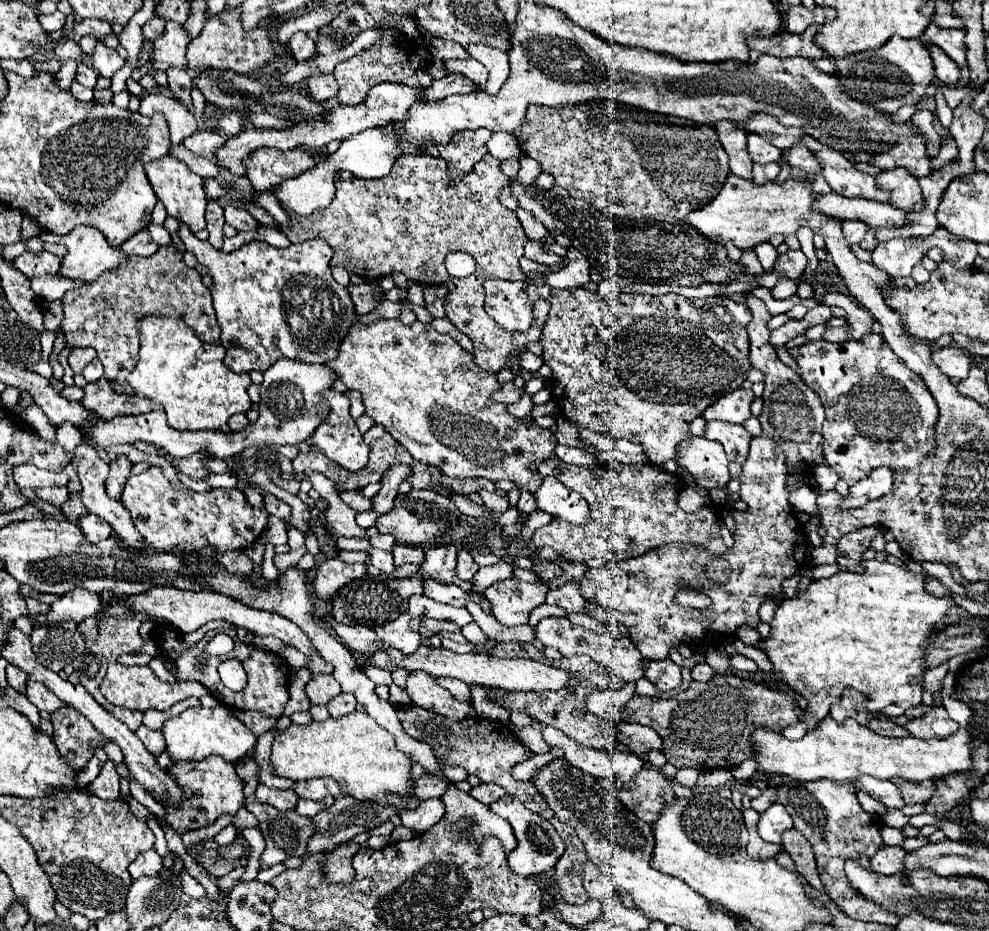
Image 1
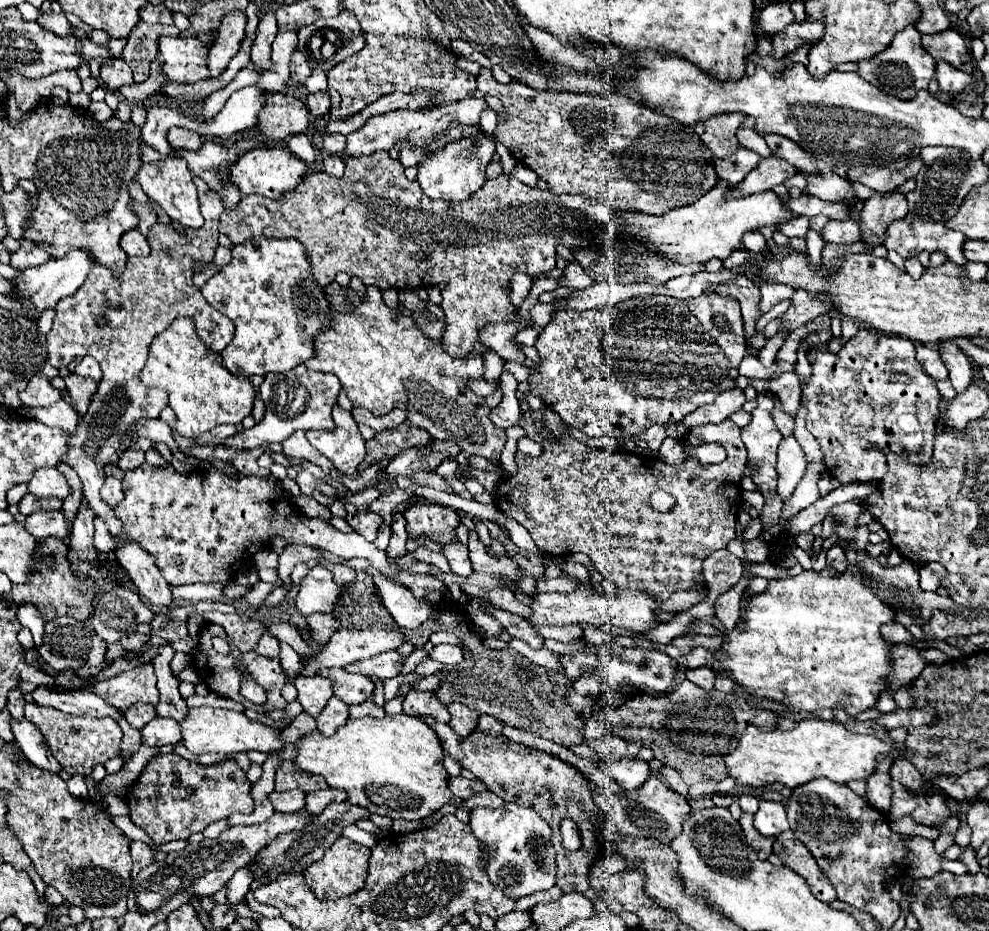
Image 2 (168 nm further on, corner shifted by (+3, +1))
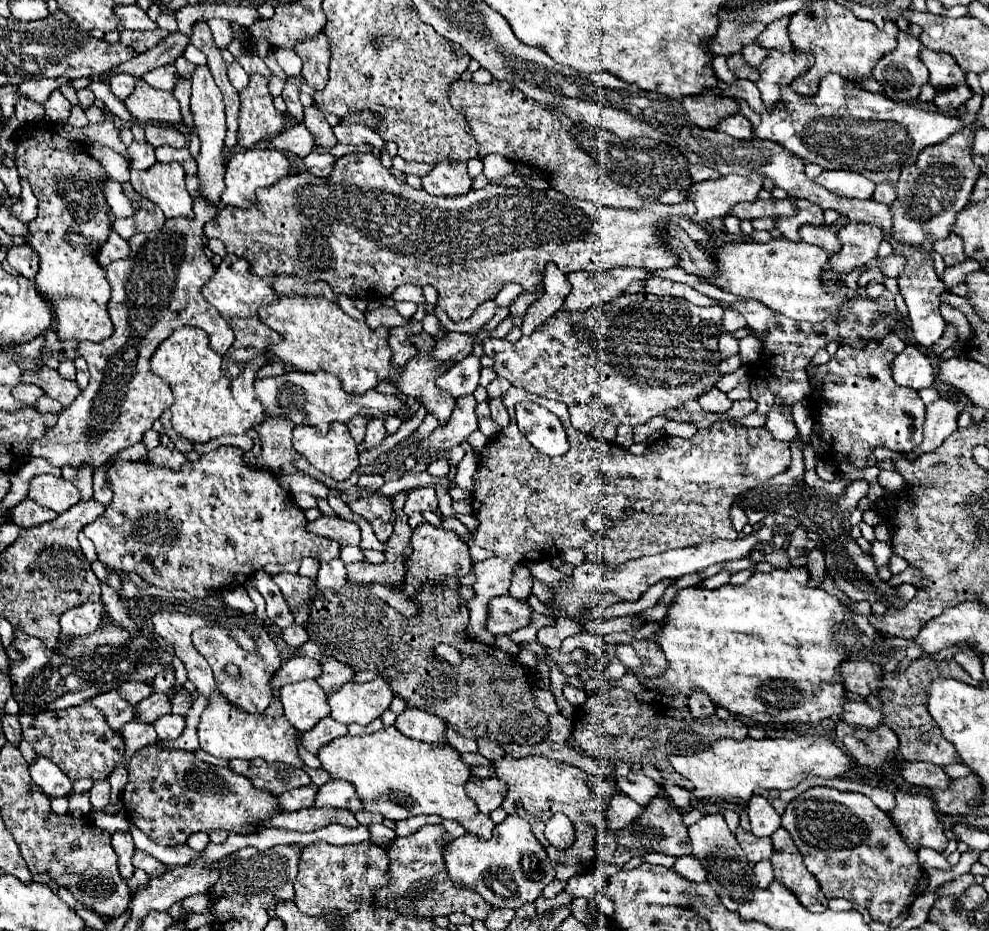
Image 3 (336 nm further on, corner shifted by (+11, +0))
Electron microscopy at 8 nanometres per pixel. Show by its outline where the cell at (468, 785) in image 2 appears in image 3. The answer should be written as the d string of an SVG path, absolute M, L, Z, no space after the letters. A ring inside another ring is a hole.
M476 779L466 787L466 793L478 803L482 813L490 813L502 805L504 799L504 783L500 779Z

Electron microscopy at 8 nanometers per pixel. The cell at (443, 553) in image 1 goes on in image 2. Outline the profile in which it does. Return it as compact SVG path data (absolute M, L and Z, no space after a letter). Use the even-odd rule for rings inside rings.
M416 502L404 512L408 524L408 536L418 542L420 536L426 536L440 548L448 542L458 542L456 538L456 526L460 524L458 512L452 508L440 506L440 504L428 504L428 502Z

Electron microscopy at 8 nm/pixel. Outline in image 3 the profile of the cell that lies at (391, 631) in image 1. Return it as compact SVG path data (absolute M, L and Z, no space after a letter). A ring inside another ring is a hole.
M308 641L302 645L302 655L288 659L280 665L280 669L272 675L270 687L282 689L288 683L298 683L304 679L316 679L320 675L320 659L324 657L322 649L318 649L316 643Z

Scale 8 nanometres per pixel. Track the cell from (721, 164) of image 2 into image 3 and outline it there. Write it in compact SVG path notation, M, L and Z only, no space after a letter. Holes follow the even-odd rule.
M688 165L688 175L694 183L700 183L700 181L708 181L708 179L718 179L720 173L718 171L712 171L710 167L706 165Z

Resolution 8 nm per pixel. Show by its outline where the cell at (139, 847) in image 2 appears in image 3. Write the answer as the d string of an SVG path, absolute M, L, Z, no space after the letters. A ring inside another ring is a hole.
M120 831L120 833L114 833L112 835L112 847L118 855L118 871L124 879L128 879L132 873L134 873L134 867L132 867L132 855L134 855L134 841L132 841L132 835L128 831Z

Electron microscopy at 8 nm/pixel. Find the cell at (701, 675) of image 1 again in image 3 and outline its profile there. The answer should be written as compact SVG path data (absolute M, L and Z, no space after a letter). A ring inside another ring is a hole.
M696 691L696 693L690 695L690 699L688 699L688 709L690 709L690 713L692 713L694 719L710 717L710 715L714 715L714 711L716 711L716 707L714 707L712 701L708 699L708 695L702 693L702 691Z

